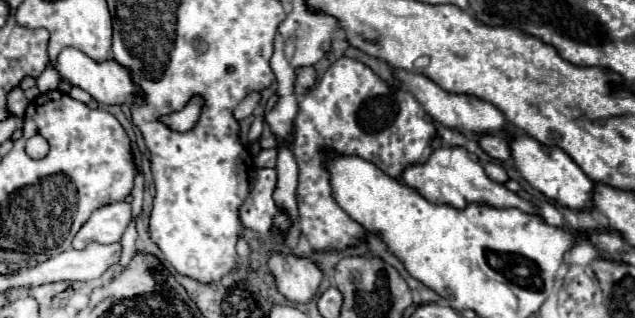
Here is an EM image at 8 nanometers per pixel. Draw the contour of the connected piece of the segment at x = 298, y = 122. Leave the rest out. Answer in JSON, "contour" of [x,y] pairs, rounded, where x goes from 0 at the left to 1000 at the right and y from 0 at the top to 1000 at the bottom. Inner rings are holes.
{"contour":[[[537,179],[512,223],[512,236],[502,248],[502,261],[493,267],[493,280],[487,280],[474,305],[471,343],[468,343],[468,362],[461,381],[461,431],[465,431],[461,437],[461,481],[471,513],[468,601],[474,619],[474,638],[471,638],[474,733],[487,752],[493,783],[518,789],[518,783],[543,783],[543,777],[556,770],[562,752],[569,752],[575,739],[575,720],[565,701],[559,701],[556,689],[550,689],[550,676],[534,645],[528,645],[528,626],[524,626],[521,588],[518,588],[518,544],[509,525],[506,469],[515,462],[528,481],[572,494],[575,506],[584,506],[600,538],[606,538],[609,550],[625,563],[644,513],[666,513],[679,487],[679,443],[685,431],[685,387],[663,355],[663,330],[657,324],[657,311],[644,286],[638,286],[638,280],[619,286],[606,255],[600,255],[569,192]]]}

